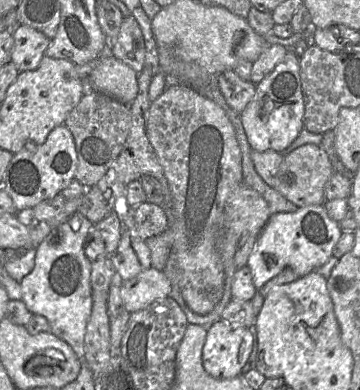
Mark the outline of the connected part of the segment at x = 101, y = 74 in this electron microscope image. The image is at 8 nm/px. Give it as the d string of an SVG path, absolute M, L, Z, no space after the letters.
M111 56L101 61L88 78L95 91L130 105L138 94L137 77L134 69Z

